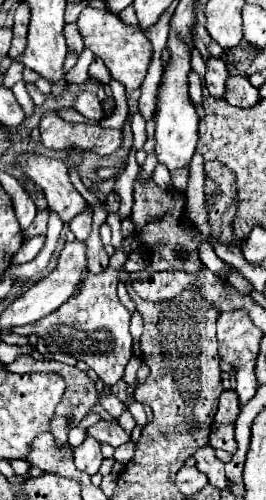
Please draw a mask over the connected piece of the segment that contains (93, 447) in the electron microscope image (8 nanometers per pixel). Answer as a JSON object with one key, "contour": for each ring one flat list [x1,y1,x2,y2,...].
{"contour":[[86,438,84,444,74,448,74,464,78,470,86,472,88,476,96,474,102,462,102,452,100,452,100,442,94,438]]}

